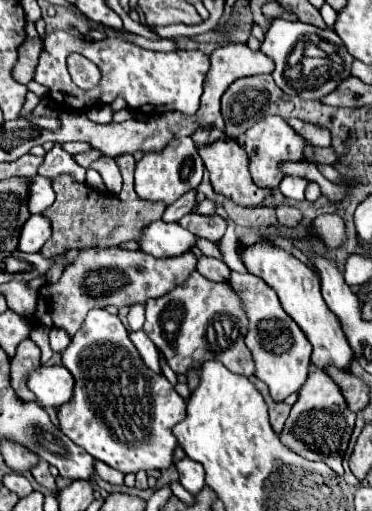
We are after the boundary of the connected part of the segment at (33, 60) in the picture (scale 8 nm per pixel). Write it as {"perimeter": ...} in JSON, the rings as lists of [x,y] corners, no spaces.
{"perimeter":[[[27,38],[21,48],[19,48],[19,66],[23,70],[23,78],[25,84],[29,84],[33,80],[33,70],[37,68],[37,58],[41,54],[41,38]]]}

